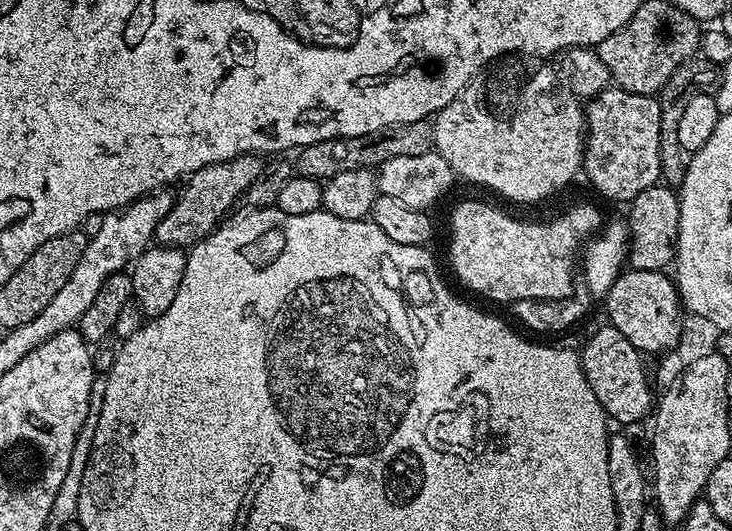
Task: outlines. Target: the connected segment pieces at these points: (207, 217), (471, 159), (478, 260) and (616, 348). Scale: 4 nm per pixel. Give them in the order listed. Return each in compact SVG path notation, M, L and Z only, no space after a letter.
M259 155L239 156L226 162L214 162L202 170L192 173L183 181L184 189L175 193L172 209L162 222L158 222L158 230L154 237L157 245L166 248L191 249L192 245L207 238L211 232L220 227L224 216L236 203L247 197L250 185L258 174L262 174L265 161Z
M504 58L499 62L489 64L473 80L467 81L464 89L443 110L437 112L431 121L434 151L442 154L442 158L446 158L446 162L450 162L453 173L459 179L461 176L462 179L469 180L472 184L481 184L482 187L489 188L490 191L497 192L498 195L505 196L506 199L513 200L516 204L536 204L539 200L544 200L547 196L552 196L555 192L562 191L576 175L578 177L581 175L584 163L584 142L586 139L586 125L584 123L585 102L599 93L597 88L586 88L584 92L580 92L578 88L572 88L568 82L560 84L559 74L548 65L551 63L537 63L540 64L537 68L531 68L528 64L531 63L525 62L520 58Z
M464 200L453 210L452 221L448 224L448 260L457 278L470 291L505 306L522 299L562 299L573 295L572 283L578 280L578 257L582 246L588 244L601 228L600 212L592 204L576 204L569 212L554 217L549 224L527 224L507 216L492 204Z
M603 327L585 342L584 349L579 349L580 365L605 417L609 421L617 420L620 424L636 424L654 408L654 392L652 396L652 388L648 385L648 372L644 369L645 357L630 341L622 338L616 328Z

